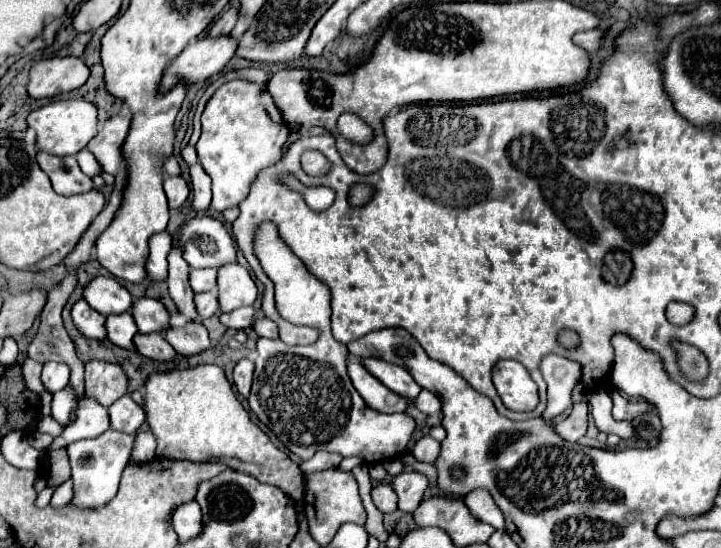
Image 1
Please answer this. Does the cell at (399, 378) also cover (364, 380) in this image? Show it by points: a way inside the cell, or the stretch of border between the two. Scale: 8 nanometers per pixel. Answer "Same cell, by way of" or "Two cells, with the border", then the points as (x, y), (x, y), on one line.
Two cells, with the border (361, 360), (364, 367), (380, 383), (383, 383), (390, 391), (394, 391), (399, 396), (409, 398), (411, 402)

